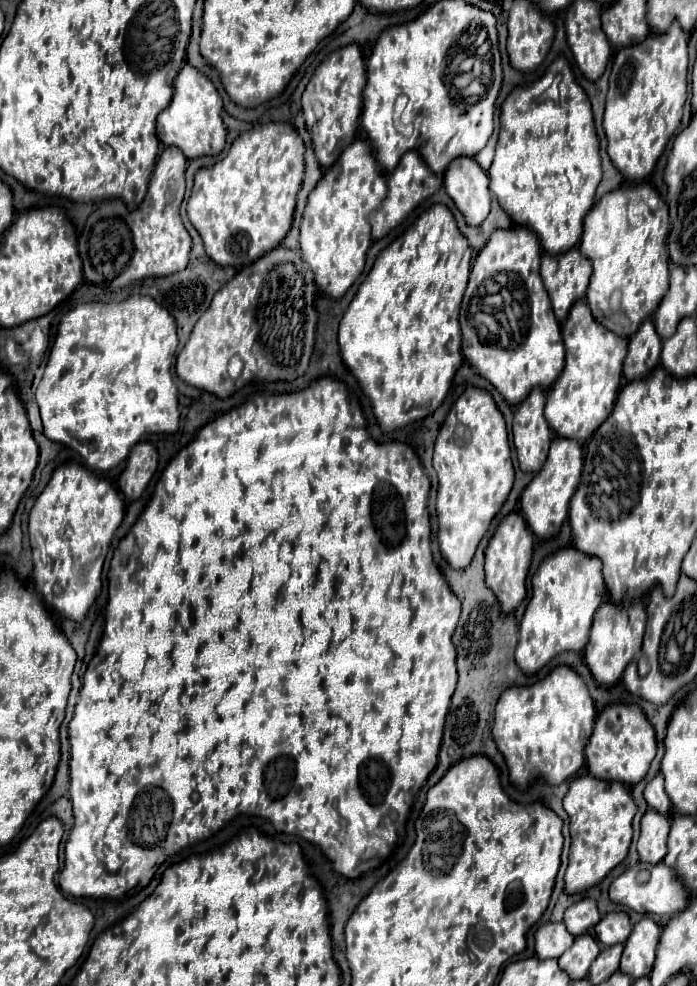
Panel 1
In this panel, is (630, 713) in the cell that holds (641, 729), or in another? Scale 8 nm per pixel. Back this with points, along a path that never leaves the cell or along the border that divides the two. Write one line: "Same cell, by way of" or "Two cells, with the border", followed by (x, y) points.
Same cell, by way of (638, 721)

